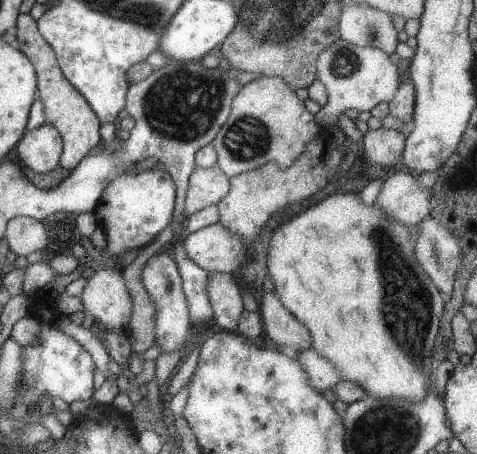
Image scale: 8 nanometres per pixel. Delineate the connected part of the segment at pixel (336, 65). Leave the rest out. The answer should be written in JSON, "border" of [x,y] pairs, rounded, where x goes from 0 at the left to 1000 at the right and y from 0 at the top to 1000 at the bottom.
{"border":[[[711,86],[686,101],[667,128],[667,174],[688,203],[686,229],[662,251],[667,271],[698,273],[727,238],[776,244],[795,227],[820,220],[836,198],[832,141],[795,106],[755,104]]]}

